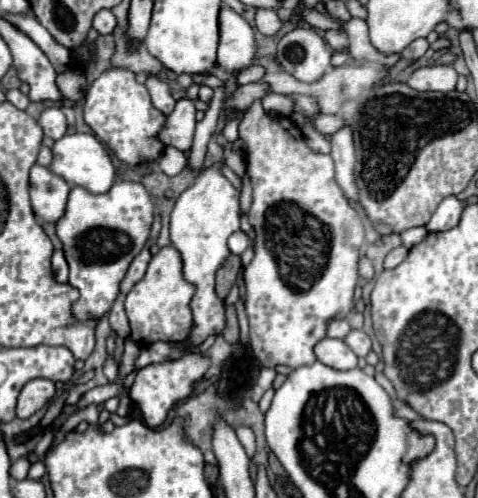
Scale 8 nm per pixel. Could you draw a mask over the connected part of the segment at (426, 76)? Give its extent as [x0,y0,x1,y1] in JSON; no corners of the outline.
[407,64,457,92]

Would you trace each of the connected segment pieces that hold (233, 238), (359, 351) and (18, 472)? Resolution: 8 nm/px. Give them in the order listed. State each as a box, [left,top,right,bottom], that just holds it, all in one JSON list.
[[229,230,251,254],[345,330,371,356],[11,456,29,480]]

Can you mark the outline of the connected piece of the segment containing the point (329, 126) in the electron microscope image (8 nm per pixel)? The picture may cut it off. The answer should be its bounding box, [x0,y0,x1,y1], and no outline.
[315,114,347,136]

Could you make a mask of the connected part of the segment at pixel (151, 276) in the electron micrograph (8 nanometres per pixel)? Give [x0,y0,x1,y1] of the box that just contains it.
[125,246,195,346]

